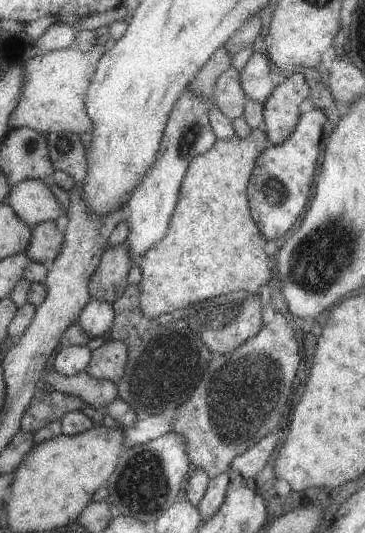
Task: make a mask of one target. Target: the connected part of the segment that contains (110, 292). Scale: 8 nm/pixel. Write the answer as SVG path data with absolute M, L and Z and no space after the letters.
M127 240L119 246L107 248L101 254L99 266L89 276L91 300L97 298L97 300L107 300L109 304L113 304L127 288L127 272L131 268L131 262L135 260L131 258Z

